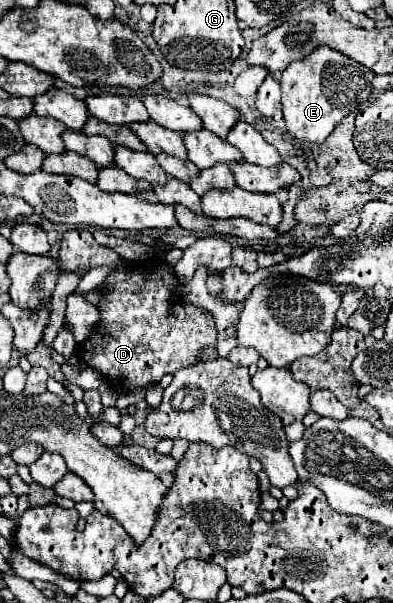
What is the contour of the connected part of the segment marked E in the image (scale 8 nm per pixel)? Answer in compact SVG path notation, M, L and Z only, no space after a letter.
M319 47L311 55L289 63L281 73L281 103L287 131L295 139L323 143L345 115L369 99L373 77L367 67L331 47Z

